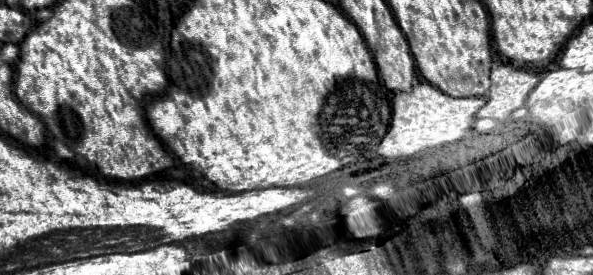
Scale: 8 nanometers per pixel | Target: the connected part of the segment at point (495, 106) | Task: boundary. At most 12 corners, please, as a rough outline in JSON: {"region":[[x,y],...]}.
{"region":[[502,64],[490,74],[478,118],[506,122],[538,76]]}

